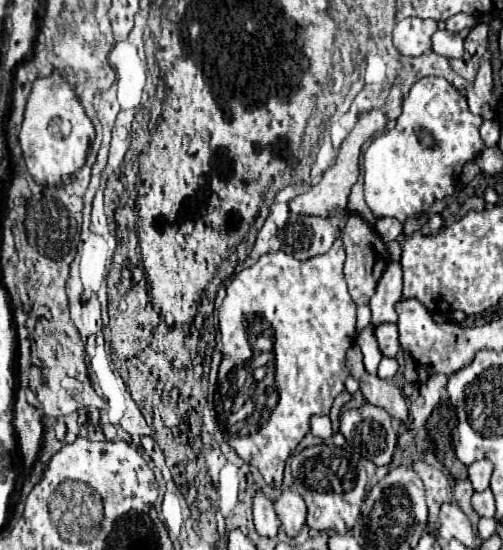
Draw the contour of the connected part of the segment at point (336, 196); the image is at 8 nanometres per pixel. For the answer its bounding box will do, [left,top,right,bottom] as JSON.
[290,109,388,217]

